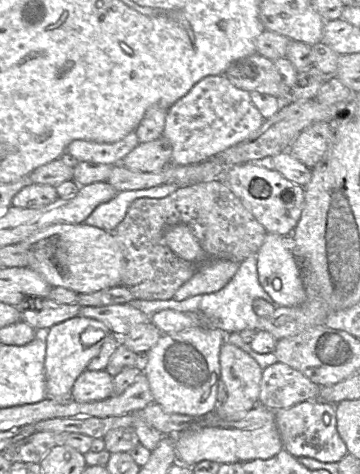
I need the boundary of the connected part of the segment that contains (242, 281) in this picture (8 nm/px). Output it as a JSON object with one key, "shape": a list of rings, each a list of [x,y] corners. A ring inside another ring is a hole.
{"shape":[[[252,254],[239,264],[235,275],[229,283],[217,292],[192,296],[183,301],[175,301],[174,299],[152,301],[134,299],[129,304],[148,316],[165,309],[179,312],[200,312],[207,318],[207,325],[205,327],[213,327],[224,332],[227,335],[226,342],[248,353],[262,369],[265,369],[278,362],[275,354],[273,352],[262,354],[253,351],[250,343],[245,343],[239,335],[239,332],[244,329],[260,330],[259,317],[253,310],[252,305],[253,301],[258,298],[265,299],[268,303],[276,305],[259,282],[257,256]]]}

